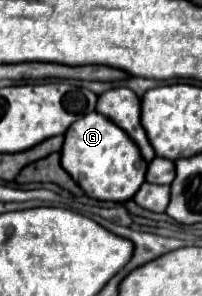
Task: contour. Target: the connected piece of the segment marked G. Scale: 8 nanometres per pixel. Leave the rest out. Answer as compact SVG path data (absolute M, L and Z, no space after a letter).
M98 112L82 116L80 120L76 120L76 124L72 124L72 128L68 128L60 154L62 168L90 198L110 202L130 200L142 186L148 166L130 136Z

